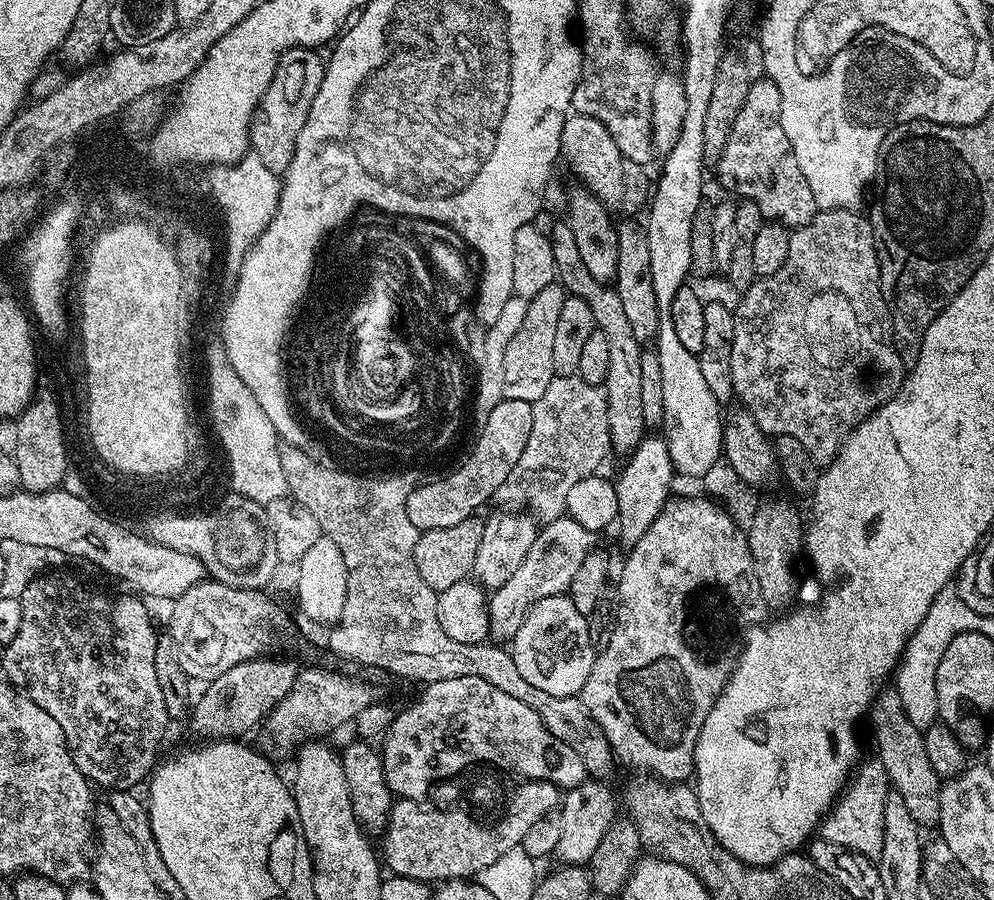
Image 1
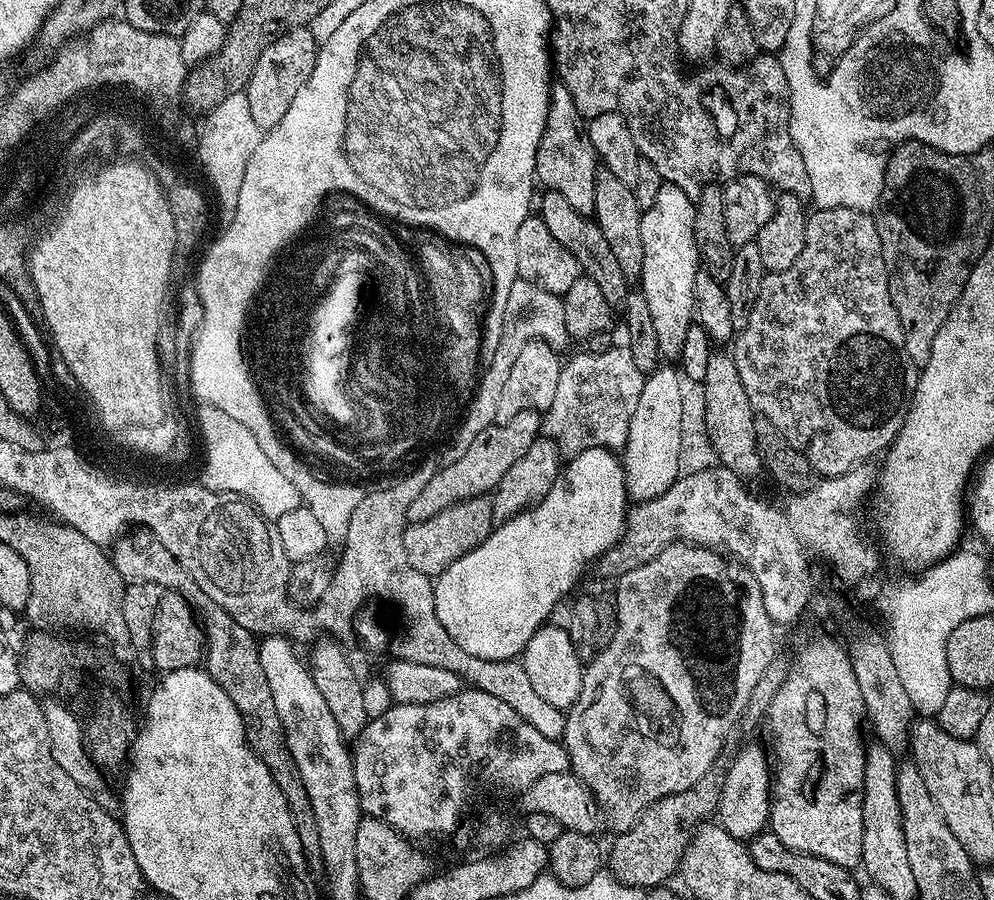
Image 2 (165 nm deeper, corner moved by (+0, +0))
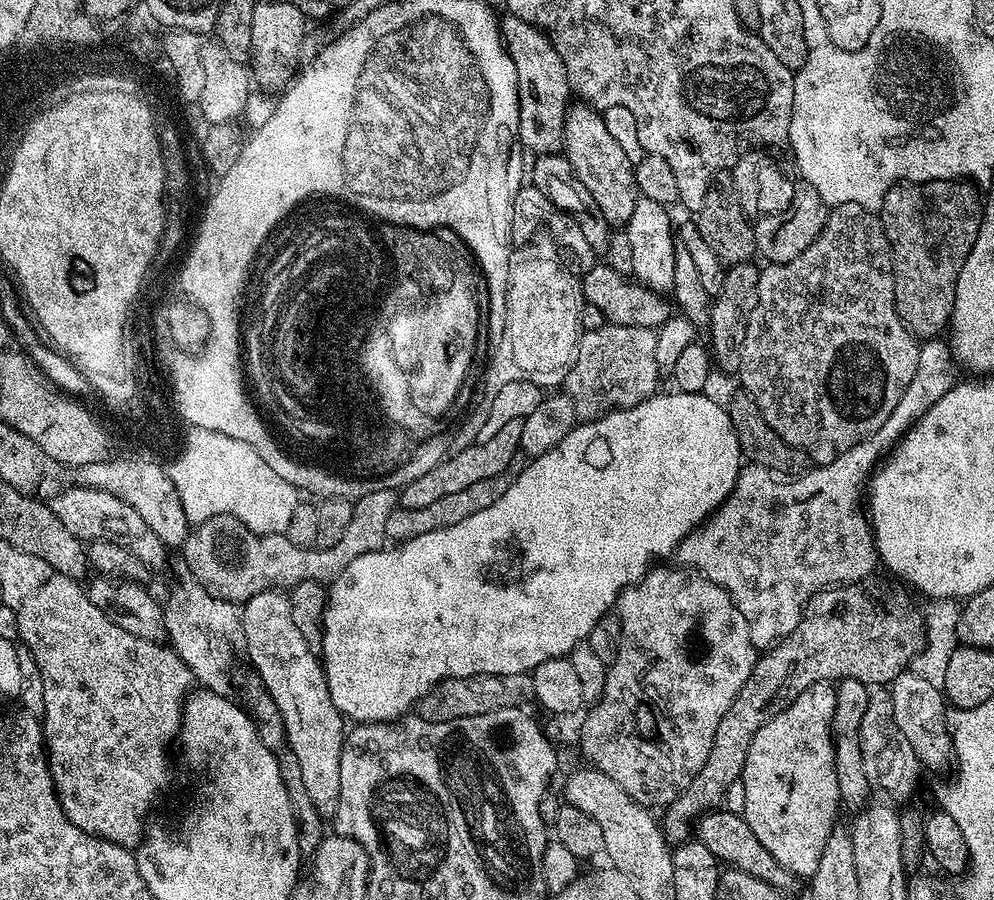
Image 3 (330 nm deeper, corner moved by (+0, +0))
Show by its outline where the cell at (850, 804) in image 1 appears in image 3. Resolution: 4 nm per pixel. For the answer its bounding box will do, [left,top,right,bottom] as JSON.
[742,683,842,878]

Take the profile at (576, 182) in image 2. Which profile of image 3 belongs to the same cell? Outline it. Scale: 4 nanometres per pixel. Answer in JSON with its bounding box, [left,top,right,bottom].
[502,14,570,156]

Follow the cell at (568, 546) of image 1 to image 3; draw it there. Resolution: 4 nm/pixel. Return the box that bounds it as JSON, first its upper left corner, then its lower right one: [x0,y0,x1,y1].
[676,338,958,650]

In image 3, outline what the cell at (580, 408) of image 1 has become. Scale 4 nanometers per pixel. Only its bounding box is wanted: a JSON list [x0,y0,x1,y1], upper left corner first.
[562,322,662,422]

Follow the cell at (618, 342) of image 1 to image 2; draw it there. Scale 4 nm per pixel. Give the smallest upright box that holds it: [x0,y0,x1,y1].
[538,191,630,306]

